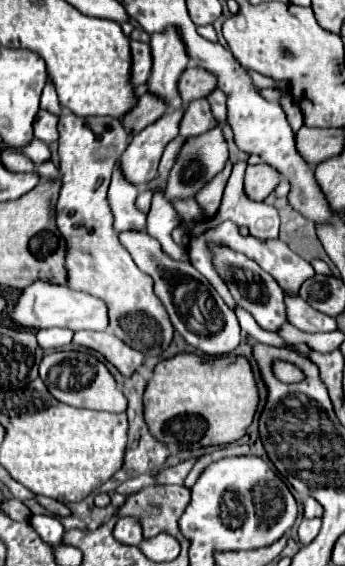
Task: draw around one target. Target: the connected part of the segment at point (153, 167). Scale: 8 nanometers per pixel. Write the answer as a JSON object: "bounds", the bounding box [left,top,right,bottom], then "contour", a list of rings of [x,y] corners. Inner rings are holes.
{"bounds":[118,110,182,186],"contour":[[[182,110],[166,112],[154,124],[146,126],[142,132],[132,136],[128,148],[124,150],[118,162],[124,178],[130,184],[142,186],[158,176],[160,156],[166,144],[178,136],[180,118],[182,118]]]}

